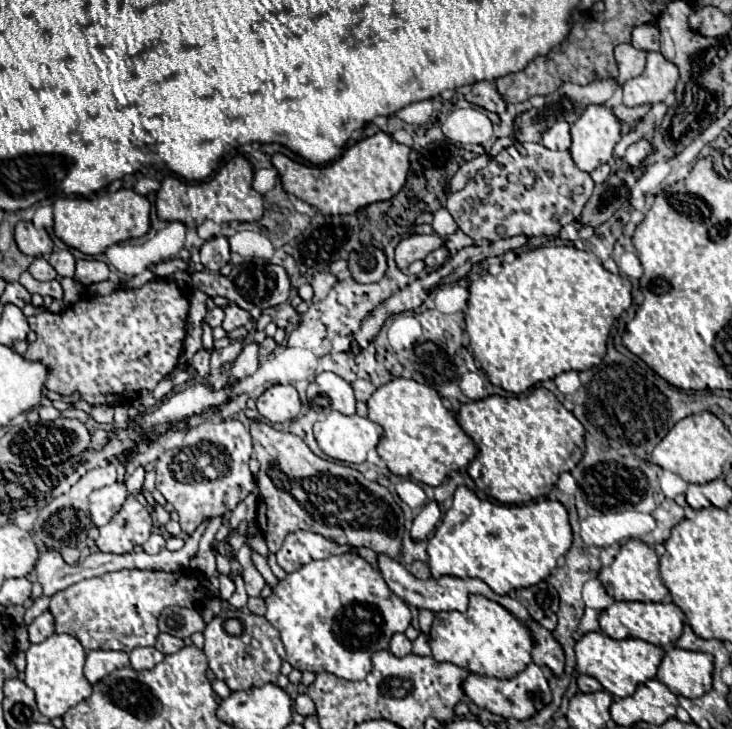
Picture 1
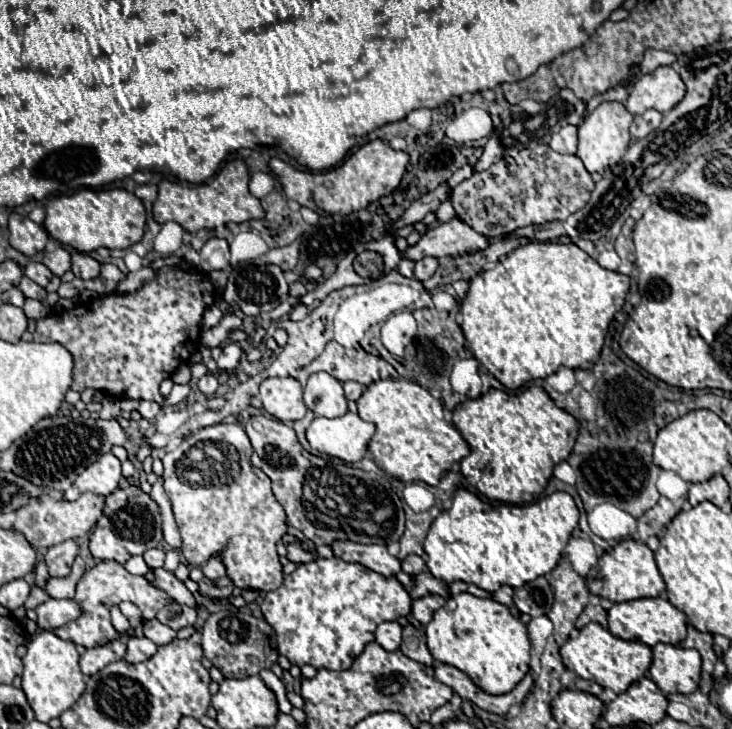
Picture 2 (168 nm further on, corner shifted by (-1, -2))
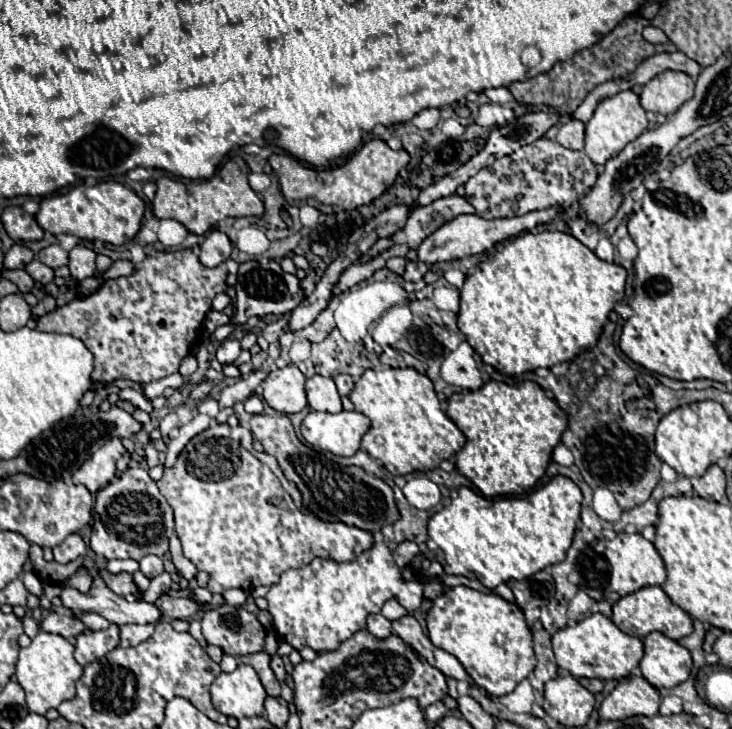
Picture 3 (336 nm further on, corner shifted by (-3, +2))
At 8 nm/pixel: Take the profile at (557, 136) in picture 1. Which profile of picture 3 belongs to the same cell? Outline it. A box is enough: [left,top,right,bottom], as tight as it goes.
[556,120,584,150]

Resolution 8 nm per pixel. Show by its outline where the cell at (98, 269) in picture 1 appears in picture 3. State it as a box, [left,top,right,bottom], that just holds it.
[68,244,96,282]

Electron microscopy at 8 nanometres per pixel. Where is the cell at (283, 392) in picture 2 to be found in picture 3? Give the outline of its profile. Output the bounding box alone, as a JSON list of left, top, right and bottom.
[262,364,308,414]

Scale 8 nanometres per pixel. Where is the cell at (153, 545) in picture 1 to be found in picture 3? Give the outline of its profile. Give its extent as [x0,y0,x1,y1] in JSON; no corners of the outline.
[140,556,164,578]

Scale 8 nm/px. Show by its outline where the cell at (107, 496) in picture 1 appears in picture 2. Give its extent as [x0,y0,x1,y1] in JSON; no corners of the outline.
[14,492,106,548]

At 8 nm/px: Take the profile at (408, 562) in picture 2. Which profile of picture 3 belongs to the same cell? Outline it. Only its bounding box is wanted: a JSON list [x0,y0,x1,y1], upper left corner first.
[392,542,420,568]

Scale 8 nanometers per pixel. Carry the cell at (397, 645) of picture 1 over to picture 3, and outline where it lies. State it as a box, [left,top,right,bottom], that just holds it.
[366,614,392,638]

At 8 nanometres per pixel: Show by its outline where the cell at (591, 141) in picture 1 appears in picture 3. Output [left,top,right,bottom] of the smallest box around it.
[584,90,648,164]

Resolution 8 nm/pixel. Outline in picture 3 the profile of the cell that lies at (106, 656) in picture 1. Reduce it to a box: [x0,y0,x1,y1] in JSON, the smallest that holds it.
[74,624,120,666]

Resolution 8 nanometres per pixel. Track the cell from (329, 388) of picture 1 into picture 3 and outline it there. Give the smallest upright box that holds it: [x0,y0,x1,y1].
[306,376,342,412]

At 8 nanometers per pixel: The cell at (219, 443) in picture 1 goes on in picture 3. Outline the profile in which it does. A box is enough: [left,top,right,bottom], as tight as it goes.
[158,422,372,592]

